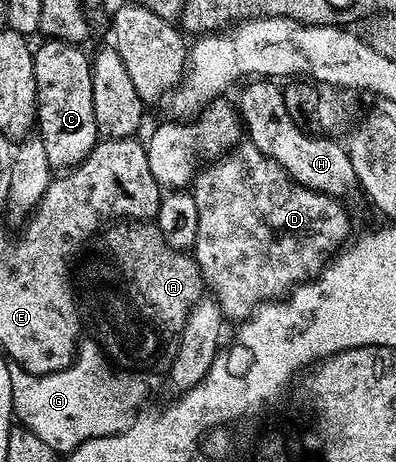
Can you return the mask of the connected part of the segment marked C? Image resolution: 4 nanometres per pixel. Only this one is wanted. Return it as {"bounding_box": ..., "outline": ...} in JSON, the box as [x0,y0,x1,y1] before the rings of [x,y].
{"bounding_box":[33,38,99,168],"outline":[[[51,38],[42,43],[41,47],[33,50],[37,89],[35,126],[43,140],[43,148],[47,148],[50,167],[72,168],[84,162],[99,141],[91,88],[93,64],[90,55],[85,55],[76,42],[62,42],[60,38]]]}

